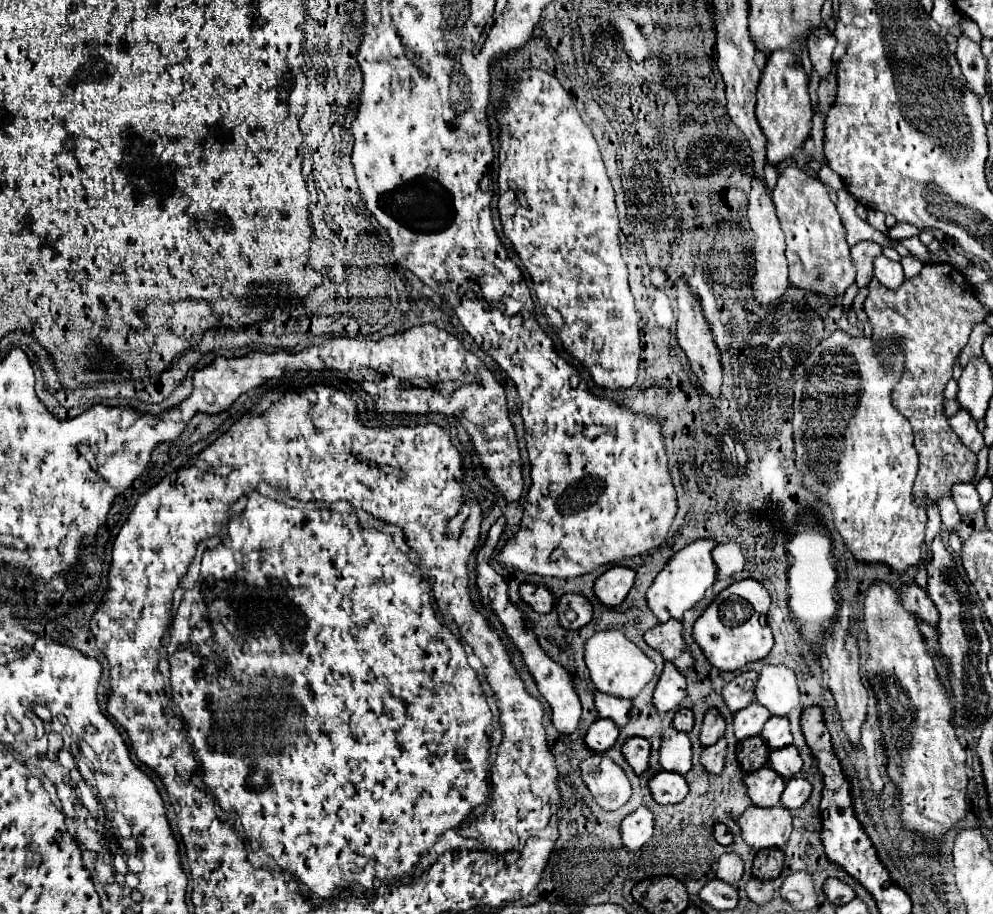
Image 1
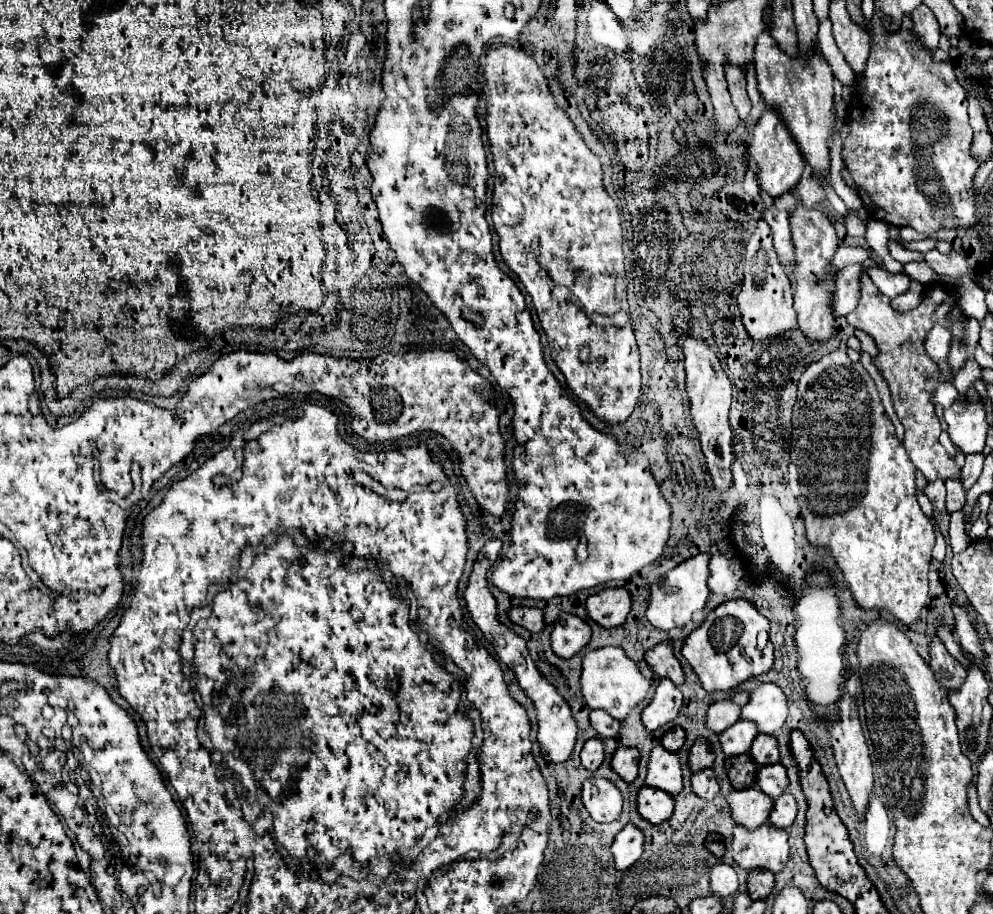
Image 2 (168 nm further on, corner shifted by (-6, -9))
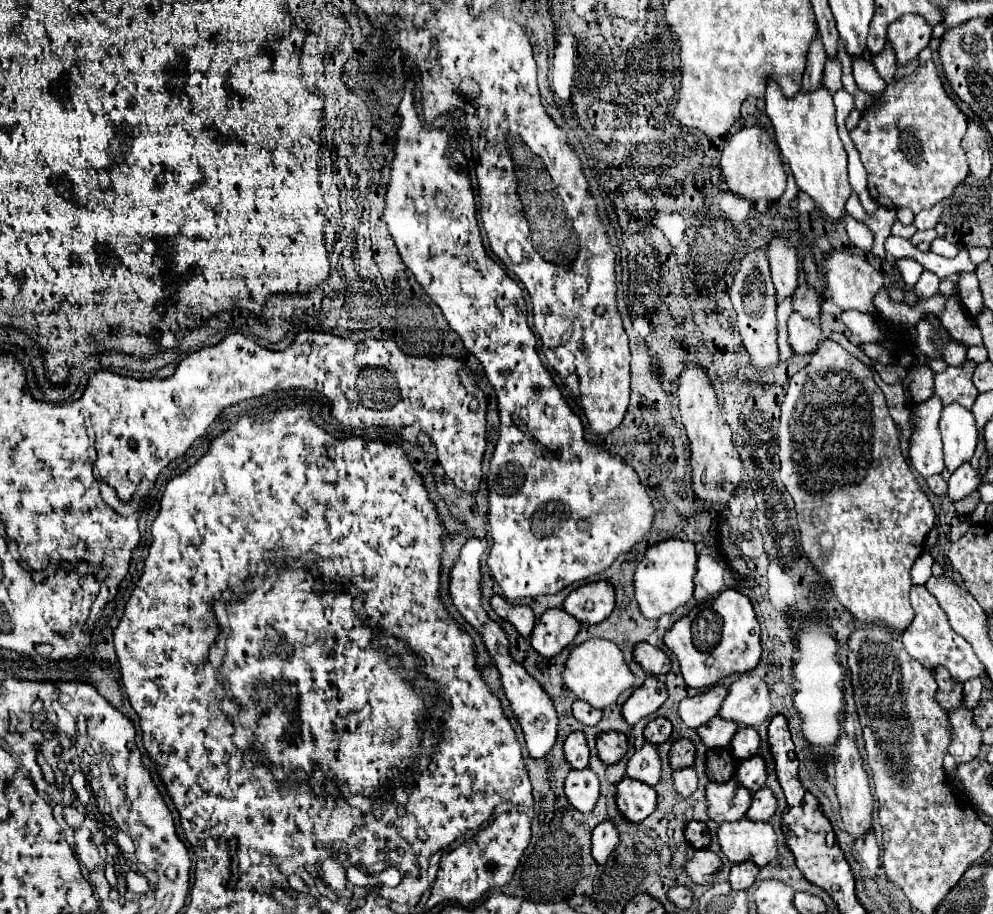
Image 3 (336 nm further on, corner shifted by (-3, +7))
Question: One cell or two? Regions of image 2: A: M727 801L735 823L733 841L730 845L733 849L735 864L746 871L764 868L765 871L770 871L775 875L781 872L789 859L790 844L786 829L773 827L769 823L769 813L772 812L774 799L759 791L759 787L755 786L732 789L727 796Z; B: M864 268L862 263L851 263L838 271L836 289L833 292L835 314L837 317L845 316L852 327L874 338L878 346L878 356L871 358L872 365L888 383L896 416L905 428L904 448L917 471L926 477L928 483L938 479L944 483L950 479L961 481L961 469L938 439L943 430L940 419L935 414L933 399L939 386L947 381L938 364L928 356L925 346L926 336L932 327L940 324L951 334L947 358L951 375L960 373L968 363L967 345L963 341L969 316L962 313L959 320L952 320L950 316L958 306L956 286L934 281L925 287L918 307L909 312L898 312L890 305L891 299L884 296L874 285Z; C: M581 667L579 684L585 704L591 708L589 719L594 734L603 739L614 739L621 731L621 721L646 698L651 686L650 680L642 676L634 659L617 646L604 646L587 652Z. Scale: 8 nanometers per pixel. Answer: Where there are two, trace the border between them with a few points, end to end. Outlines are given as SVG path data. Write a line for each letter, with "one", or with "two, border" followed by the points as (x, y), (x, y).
A: two, border (768, 823), (762, 823), (753, 829), (738, 824), (735, 825)
B: two, border (864, 272), (859, 280), (859, 299), (855, 307), (845, 316)
C: two, border (591, 710), (597, 708), (604, 709), (615, 719), (621, 720)

